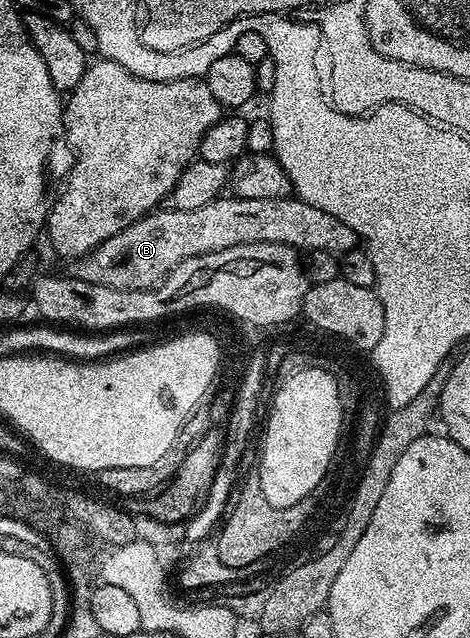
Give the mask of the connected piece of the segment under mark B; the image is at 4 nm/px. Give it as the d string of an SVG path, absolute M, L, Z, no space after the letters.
M221 196L197 210L160 208L139 218L133 226L110 236L83 258L75 259L75 277L83 282L119 290L154 290L169 272L187 258L215 254L253 244L286 244L301 252L325 250L337 256L357 249L354 228L342 224L338 216L322 212L295 196L242 198Z

